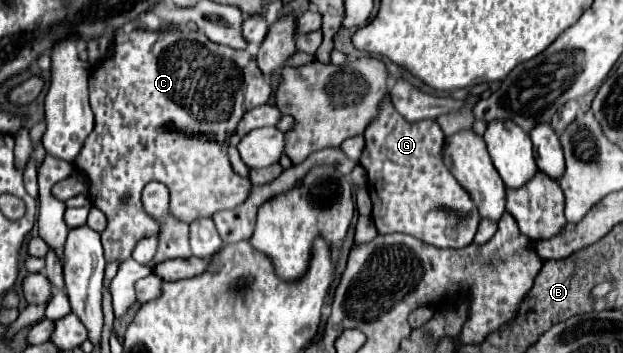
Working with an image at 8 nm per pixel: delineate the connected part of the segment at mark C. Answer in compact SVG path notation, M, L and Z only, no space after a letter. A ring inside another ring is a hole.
M143 29L117 31L115 37L113 37L111 55L93 71L93 75L89 79L89 99L91 99L91 109L93 109L93 115L95 115L95 129L87 137L75 165L77 165L77 169L85 171L87 177L89 177L89 183L91 183L89 185L89 199L91 199L91 203L97 209L101 209L107 217L107 229L101 233L101 243L103 243L103 249L105 249L107 263L117 261L117 259L119 261L129 259L131 251L133 251L133 247L137 245L139 239L149 237L149 235L157 235L159 223L157 223L157 219L153 219L151 215L145 213L143 203L141 203L141 191L151 181L159 181L159 183L167 185L169 195L171 195L169 215L173 215L177 221L185 221L185 223L193 223L195 219L201 219L201 217L213 217L217 211L233 209L247 199L253 185L251 185L249 179L243 179L237 173L233 173L233 167L231 167L229 155L227 155L227 139L237 131L237 123L241 121L245 111L261 107L261 105L269 103L269 99L271 99L271 87L265 81L261 69L257 67L251 51L247 51L247 49L237 51L237 49L231 49L231 47L225 47L225 45L217 45L217 43L209 41L201 31L155 31L155 33L143 31Z

